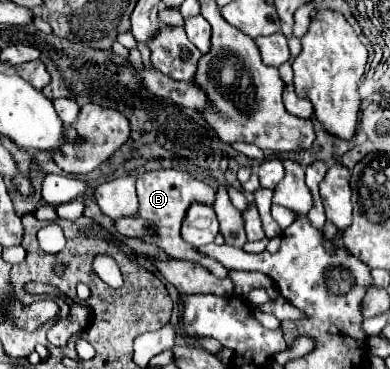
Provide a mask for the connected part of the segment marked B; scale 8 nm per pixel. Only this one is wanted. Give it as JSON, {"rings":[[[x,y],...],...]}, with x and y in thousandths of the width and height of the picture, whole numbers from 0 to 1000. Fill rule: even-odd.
{"rings":[[[426,453],[426,458],[379,463],[379,469],[354,474],[349,518],[354,518],[354,577],[344,588],[308,588],[308,593],[292,599],[303,637],[364,648],[369,659],[415,675],[431,696],[503,707],[518,724],[528,724],[544,745],[554,745],[559,756],[585,751],[590,729],[579,729],[564,707],[554,707],[544,696],[528,696],[523,686],[508,686],[508,675],[497,664],[477,659],[462,637],[462,615],[467,615],[467,599],[472,599],[477,572],[482,572],[487,556],[518,550],[518,556],[549,561],[549,545],[554,545],[554,512],[549,507],[538,507],[533,496],[492,480],[477,463]],[[379,621],[390,621],[390,626],[379,626]]]}

